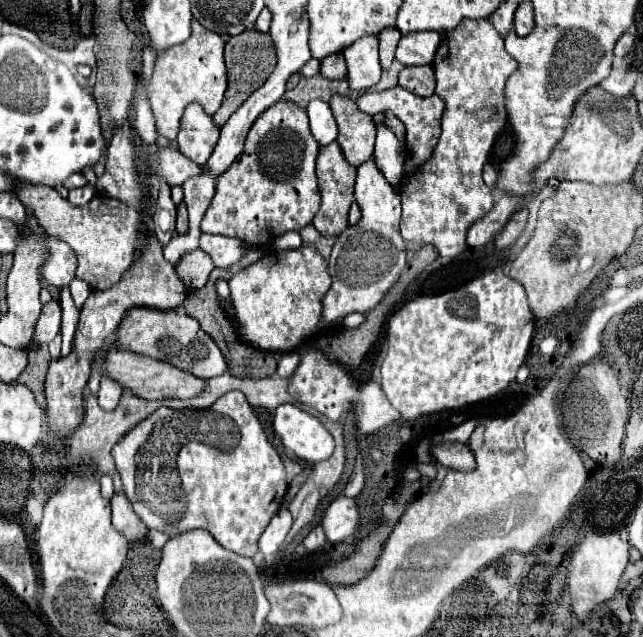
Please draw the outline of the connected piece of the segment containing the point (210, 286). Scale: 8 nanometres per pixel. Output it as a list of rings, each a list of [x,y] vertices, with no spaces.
[[[254,248],[254,250],[248,250],[248,252],[246,252],[236,264],[232,264],[232,266],[228,266],[228,268],[214,268],[212,274],[210,274],[210,278],[208,278],[208,282],[206,282],[206,286],[204,286],[204,288],[196,288],[196,290],[188,290],[186,300],[184,300],[184,304],[182,304],[184,310],[186,310],[186,314],[192,316],[192,318],[196,318],[196,320],[200,322],[200,326],[206,330],[206,334],[218,344],[218,348],[222,350],[222,354],[224,354],[224,358],[226,358],[226,362],[228,362],[228,368],[230,368],[230,372],[232,372],[234,376],[256,376],[256,378],[260,378],[260,376],[266,372],[266,368],[268,368],[268,364],[266,364],[268,358],[260,356],[260,354],[266,354],[266,352],[262,352],[260,348],[254,348],[254,346],[246,344],[244,340],[240,340],[240,334],[238,334],[236,326],[228,320],[226,312],[220,308],[218,294],[216,294],[216,280],[228,280],[234,272],[244,270],[244,268],[250,266],[252,262],[258,262],[260,258],[264,258],[266,254],[268,254],[268,252],[262,250],[262,248],[258,248],[258,250]]]

